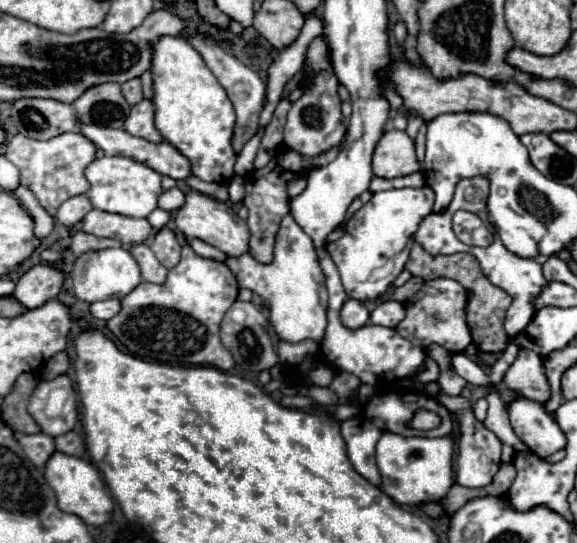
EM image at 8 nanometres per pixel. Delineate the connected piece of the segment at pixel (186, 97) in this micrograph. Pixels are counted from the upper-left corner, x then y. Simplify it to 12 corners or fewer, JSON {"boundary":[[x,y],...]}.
{"boundary":[[178,35],[152,49],[156,129],[192,175],[234,175],[232,103]]}

